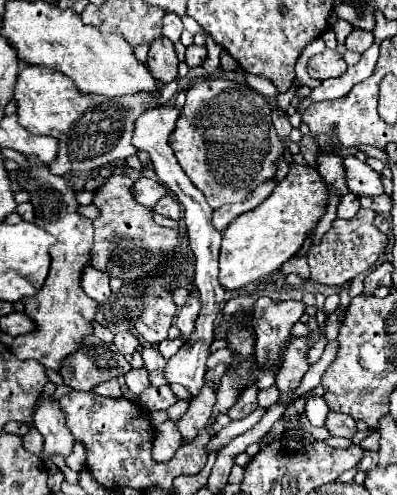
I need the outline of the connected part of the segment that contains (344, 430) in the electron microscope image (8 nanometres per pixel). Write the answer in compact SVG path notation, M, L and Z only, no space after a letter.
M329 410L327 420L323 424L331 436L341 436L341 438L353 438L357 432L357 424L349 414L339 414Z

